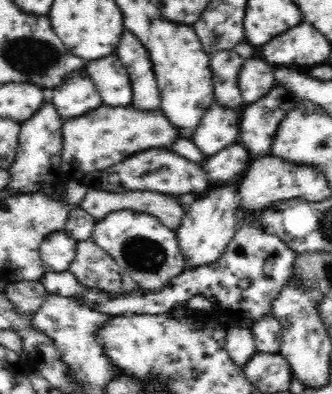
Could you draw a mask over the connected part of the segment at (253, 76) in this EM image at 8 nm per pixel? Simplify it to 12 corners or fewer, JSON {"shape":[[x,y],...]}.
{"shape":[[244,59],[237,82],[245,102],[277,86],[271,66]]}

